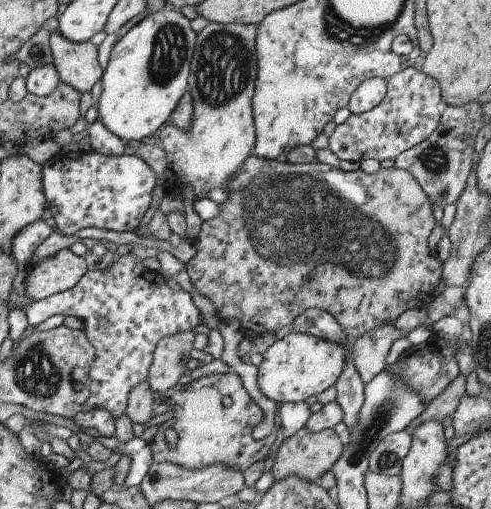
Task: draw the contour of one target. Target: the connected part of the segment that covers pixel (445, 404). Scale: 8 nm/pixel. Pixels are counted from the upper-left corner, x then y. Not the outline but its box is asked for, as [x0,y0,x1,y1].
[404,373,465,433]

